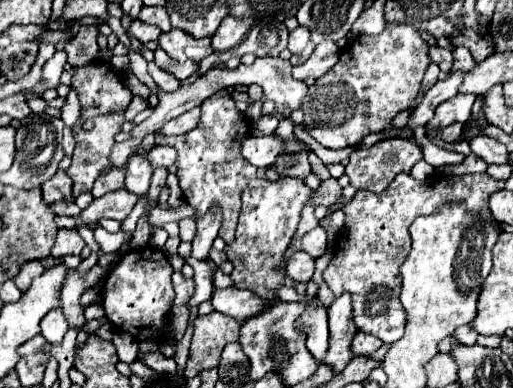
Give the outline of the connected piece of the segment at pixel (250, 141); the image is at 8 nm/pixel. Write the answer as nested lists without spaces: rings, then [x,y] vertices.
[[[277,134],[267,136],[249,136],[243,142],[243,158],[249,160],[253,166],[271,166],[277,162],[285,146],[285,138]]]

